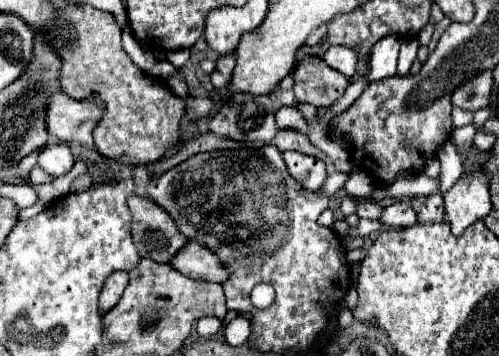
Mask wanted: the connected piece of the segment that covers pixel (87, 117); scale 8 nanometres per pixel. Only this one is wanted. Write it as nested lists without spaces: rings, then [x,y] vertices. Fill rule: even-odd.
[[[56,92],[48,102],[46,124],[52,138],[62,142],[80,142],[92,148],[92,132],[102,116],[104,106],[100,106],[100,98],[96,98],[96,94],[86,100],[76,100],[68,98],[64,92]]]

